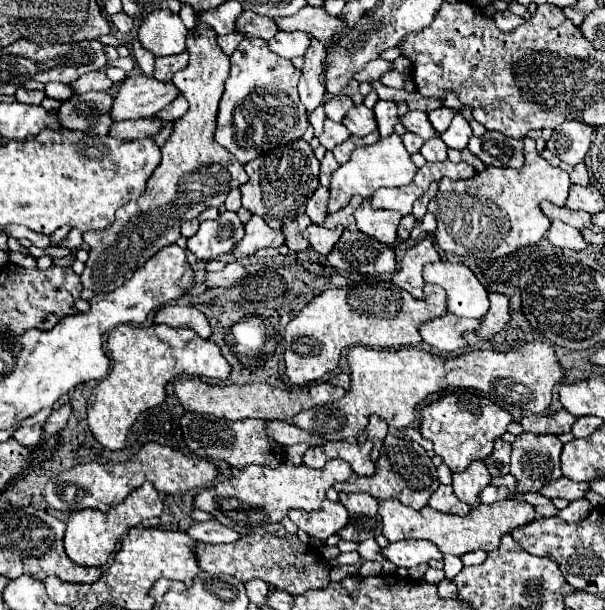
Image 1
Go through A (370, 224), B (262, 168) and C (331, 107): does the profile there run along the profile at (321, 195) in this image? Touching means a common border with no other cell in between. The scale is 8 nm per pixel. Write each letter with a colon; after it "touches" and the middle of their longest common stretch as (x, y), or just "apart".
A: apart
B: touches (311, 196)
C: apart

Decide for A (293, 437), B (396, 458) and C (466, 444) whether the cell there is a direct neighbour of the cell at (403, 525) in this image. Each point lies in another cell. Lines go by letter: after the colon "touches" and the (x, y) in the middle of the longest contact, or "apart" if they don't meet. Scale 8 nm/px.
A: apart
B: touches (403, 503)
C: apart

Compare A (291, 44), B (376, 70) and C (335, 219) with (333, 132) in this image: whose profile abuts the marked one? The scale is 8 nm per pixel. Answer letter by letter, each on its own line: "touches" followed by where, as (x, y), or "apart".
A: apart
B: apart
C: apart

